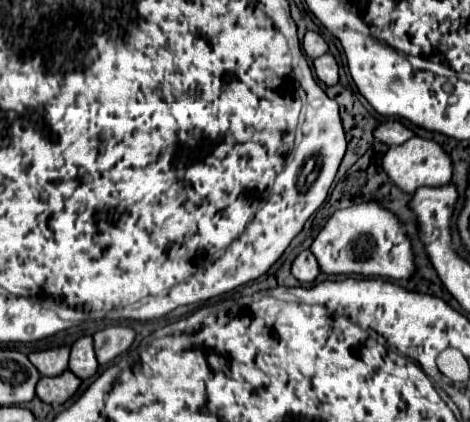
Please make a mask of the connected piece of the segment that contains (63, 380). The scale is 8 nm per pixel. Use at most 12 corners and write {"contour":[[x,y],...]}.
{"contour":[[66,371],[42,377],[36,395],[44,403],[66,403],[80,379]]}

